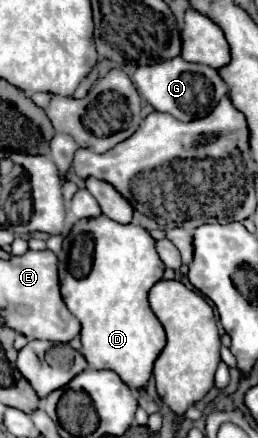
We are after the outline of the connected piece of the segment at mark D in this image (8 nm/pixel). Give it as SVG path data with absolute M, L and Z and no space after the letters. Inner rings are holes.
M100 214L96 216L96 220L74 222L70 234L64 238L64 248L58 260L62 298L68 310L82 324L82 354L86 356L88 364L96 370L114 370L132 390L144 388L148 384L148 378L152 376L154 360L166 346L164 328L148 304L150 288L162 280L162 274L166 270L156 252L156 240L138 224L118 224Z

